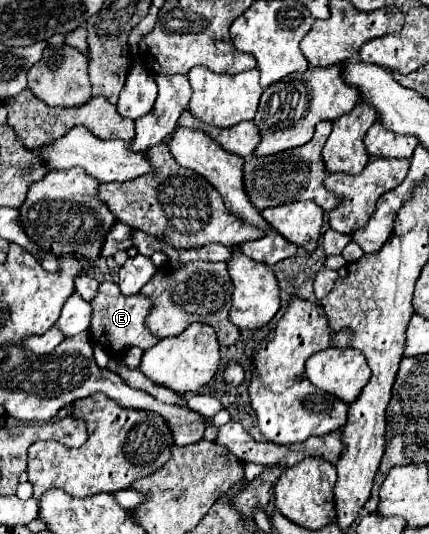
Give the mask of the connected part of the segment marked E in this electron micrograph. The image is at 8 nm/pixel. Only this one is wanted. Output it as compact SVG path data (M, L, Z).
M101 283L97 297L91 301L93 305L93 319L91 319L91 335L95 343L103 345L109 353L121 355L127 347L137 345L137 347L151 347L159 341L159 337L151 335L147 329L147 313L151 311L151 297L147 295L131 295L125 297L115 283Z

